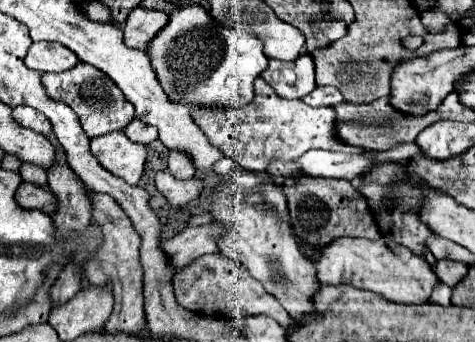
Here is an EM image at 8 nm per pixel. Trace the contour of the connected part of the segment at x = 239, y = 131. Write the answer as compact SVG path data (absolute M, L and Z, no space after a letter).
M261 77L255 79L255 97L245 107L205 107L187 103L193 121L209 137L209 141L221 149L227 157L237 161L243 169L253 173L267 171L267 163L273 159L293 161L309 149L341 151L341 153L369 153L363 147L349 147L337 139L337 113L333 107L311 107L301 99L279 97Z

